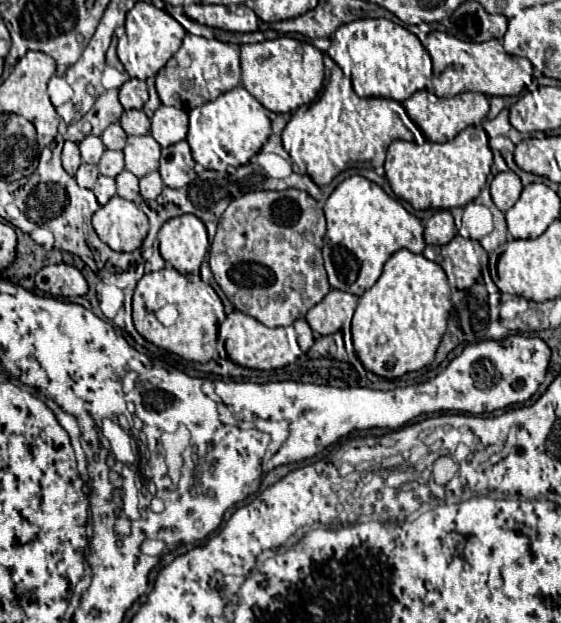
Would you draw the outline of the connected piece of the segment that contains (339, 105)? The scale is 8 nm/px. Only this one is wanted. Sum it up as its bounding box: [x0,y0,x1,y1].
[282,68,430,186]

